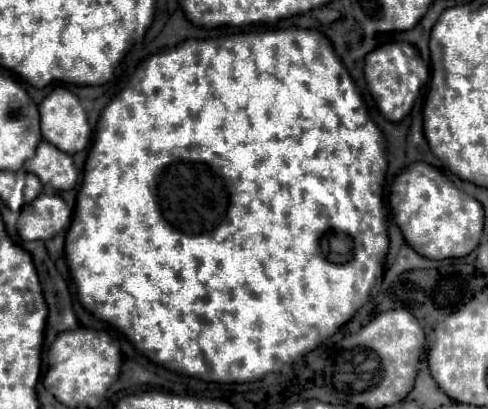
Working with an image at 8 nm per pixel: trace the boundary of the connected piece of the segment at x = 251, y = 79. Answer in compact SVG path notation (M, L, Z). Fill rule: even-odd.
M291 27L235 33L220 38L189 39L177 47L163 49L138 65L129 85L103 109L97 123L97 133L83 171L83 185L77 193L72 221L65 235L67 265L77 285L79 301L97 319L121 329L139 353L175 373L215 383L249 383L263 379L267 373L278 373L285 363L293 363L337 333L337 329L351 321L365 305L365 295L369 299L371 285L379 271L379 257L387 255L389 245L381 211L385 169L383 135L369 119L355 83L319 31ZM321 237L333 253L343 255L347 247L351 251L353 245L353 257L337 257L341 261L335 257L331 261L325 253L321 257Z

